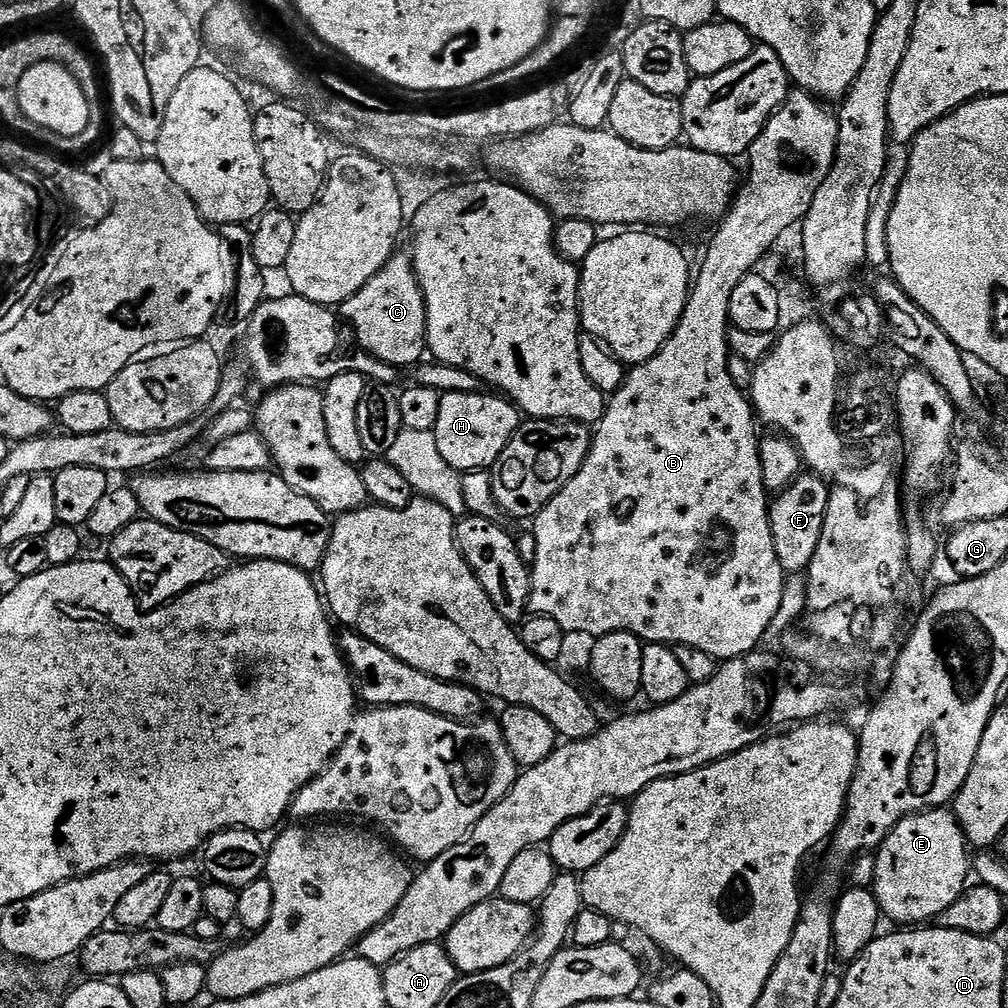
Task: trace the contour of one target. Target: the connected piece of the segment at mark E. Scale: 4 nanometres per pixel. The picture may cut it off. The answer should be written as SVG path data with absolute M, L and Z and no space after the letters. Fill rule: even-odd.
M947 807L929 808L926 812L916 812L904 820L899 820L894 830L875 849L876 882L874 891L880 911L893 920L896 926L924 926L935 921L969 887L970 881L970 845L956 815Z

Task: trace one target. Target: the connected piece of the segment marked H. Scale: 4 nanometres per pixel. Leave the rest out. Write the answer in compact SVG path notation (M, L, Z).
M483 391L445 392L440 398L435 430L438 451L462 474L491 469L522 423L522 413L511 400L500 394L484 395Z

